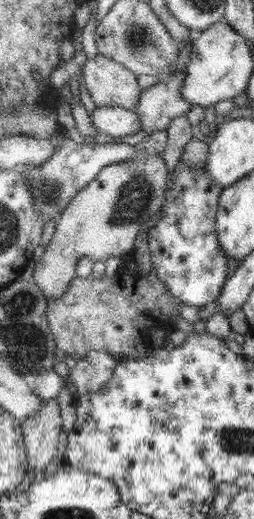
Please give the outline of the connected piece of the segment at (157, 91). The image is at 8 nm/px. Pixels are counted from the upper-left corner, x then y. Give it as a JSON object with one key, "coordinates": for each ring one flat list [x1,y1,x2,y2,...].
{"coordinates":[[185,72,167,76,145,90,135,112,141,117,141,131,166,131,174,118,185,116,191,108,181,95]]}

